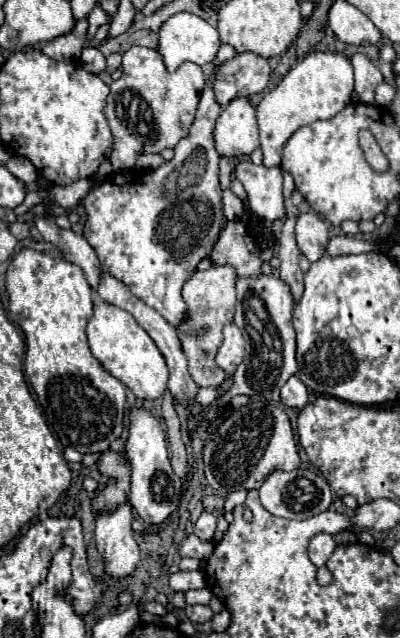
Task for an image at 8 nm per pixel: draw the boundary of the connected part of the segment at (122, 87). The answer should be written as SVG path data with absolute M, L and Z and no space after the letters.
M132 47L122 55L122 75L110 85L110 95L106 99L104 115L110 121L114 149L112 149L112 167L116 173L134 169L134 163L140 153L160 153L166 147L174 147L182 137L188 135L188 129L194 121L194 113L204 89L202 69L194 63L182 63L176 71L168 71L160 53L150 47Z

